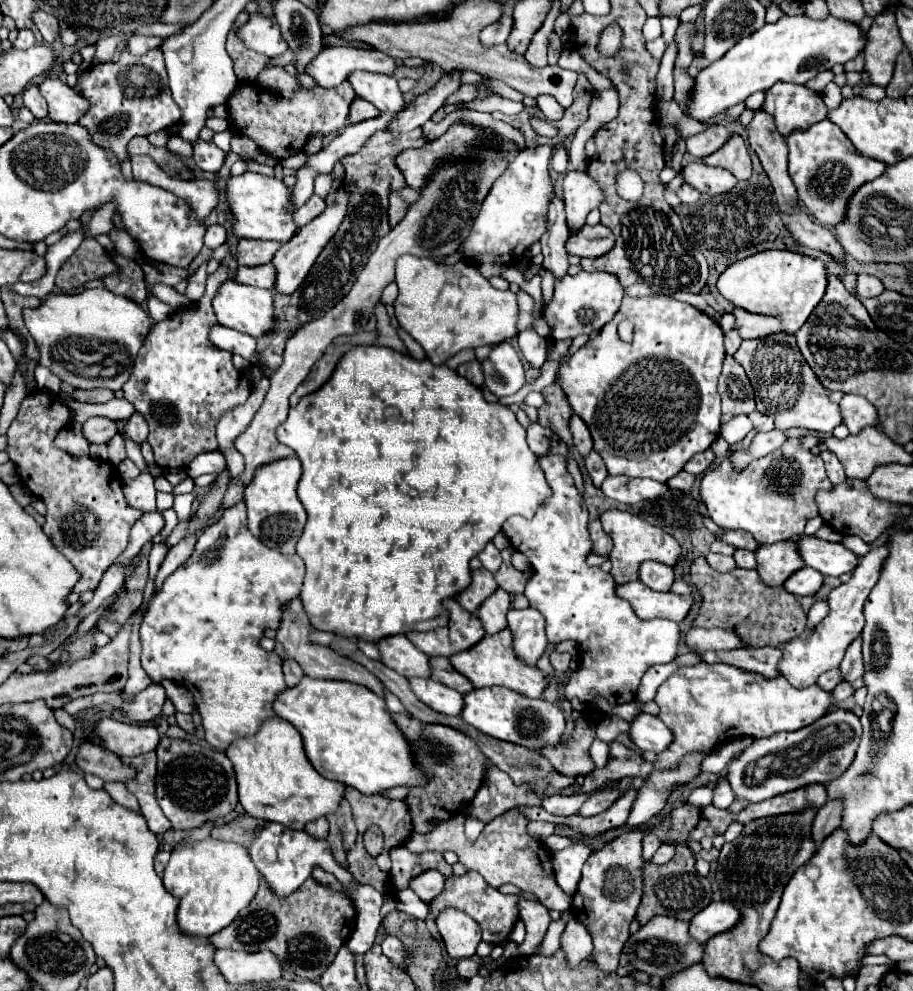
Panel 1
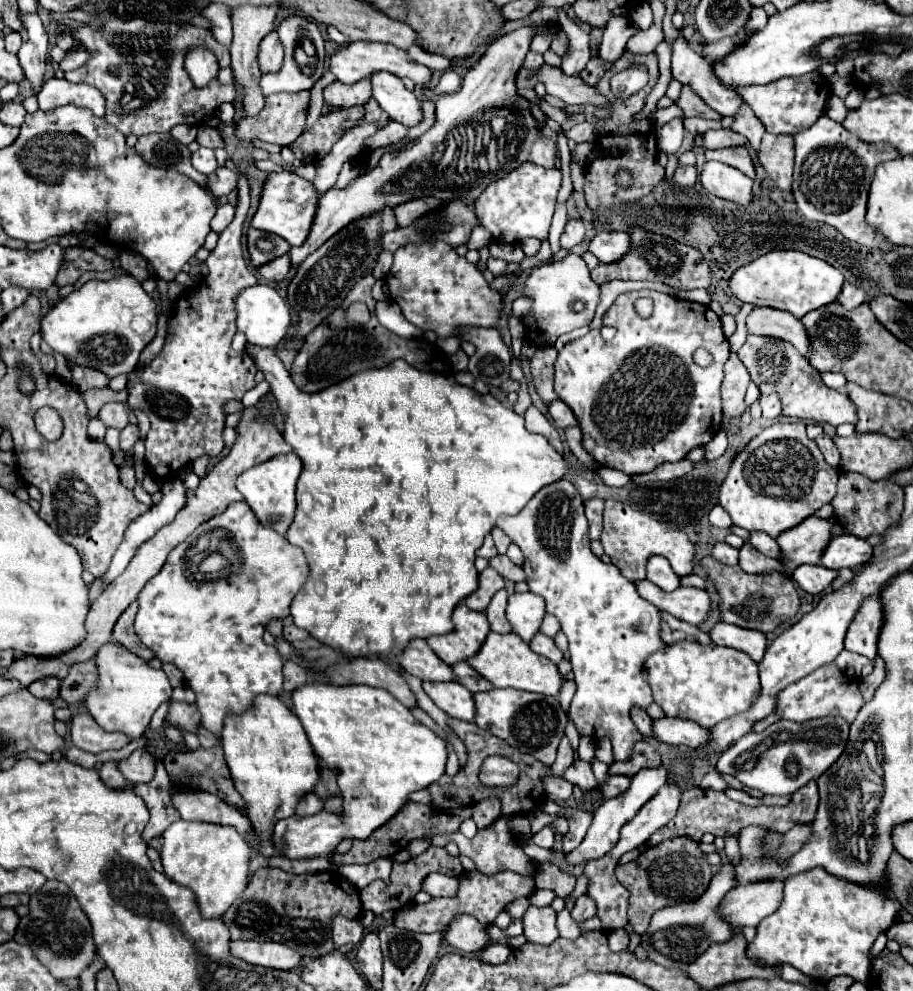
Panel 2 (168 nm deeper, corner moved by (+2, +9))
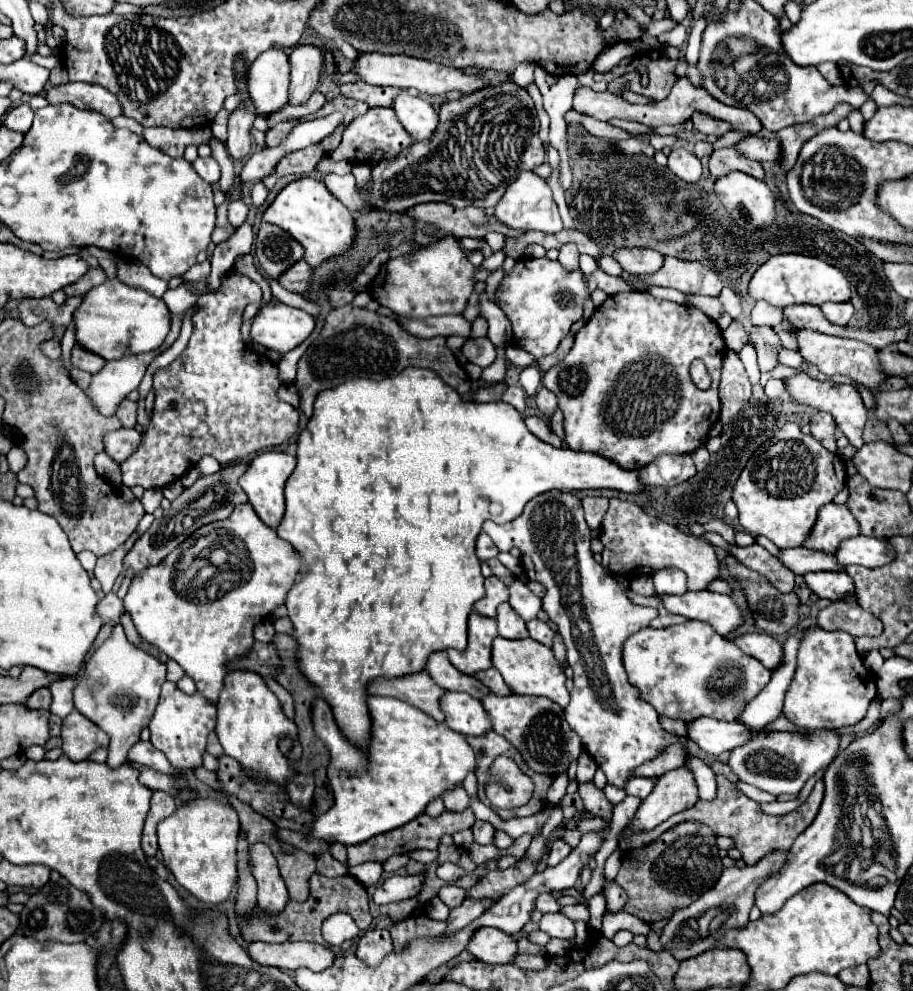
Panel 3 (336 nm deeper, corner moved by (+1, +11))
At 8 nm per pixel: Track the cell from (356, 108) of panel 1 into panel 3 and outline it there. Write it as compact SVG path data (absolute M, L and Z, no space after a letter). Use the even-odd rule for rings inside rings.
M373 107L365 115L357 117L345 131L343 131L343 141L339 147L329 155L333 161L349 161L353 165L359 163L371 163L375 151L383 153L383 159L395 159L405 147L413 143L413 137L403 129L399 123L397 115L393 109L387 107Z

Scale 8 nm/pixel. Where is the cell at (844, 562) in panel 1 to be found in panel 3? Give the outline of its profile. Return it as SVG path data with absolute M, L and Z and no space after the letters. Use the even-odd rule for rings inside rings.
M851 537L849 541L843 541L837 549L837 557L841 565L863 565L869 569L877 569L881 565L891 563L893 549L889 549L889 543L885 539L875 539L875 537Z

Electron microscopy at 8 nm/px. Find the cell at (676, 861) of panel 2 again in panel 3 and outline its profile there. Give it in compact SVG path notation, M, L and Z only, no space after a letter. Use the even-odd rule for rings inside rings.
M683 821L647 847L625 851L615 883L627 893L625 913L653 923L671 917L673 911L689 907L711 885L715 885L715 853L719 853L715 833L699 821Z

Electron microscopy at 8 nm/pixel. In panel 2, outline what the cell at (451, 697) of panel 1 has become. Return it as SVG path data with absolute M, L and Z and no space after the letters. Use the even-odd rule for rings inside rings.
M424 681L422 687L428 693L428 697L450 717L456 717L462 721L474 721L472 693L466 691L466 687L462 687L460 683L456 683L456 681L448 681L448 683Z

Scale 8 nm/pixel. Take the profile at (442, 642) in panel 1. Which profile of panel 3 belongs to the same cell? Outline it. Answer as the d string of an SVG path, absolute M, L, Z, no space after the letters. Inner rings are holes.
M471 613L469 617L469 645L463 653L455 649L447 651L449 661L465 675L475 675L479 671L491 669L491 643L497 637L495 619Z

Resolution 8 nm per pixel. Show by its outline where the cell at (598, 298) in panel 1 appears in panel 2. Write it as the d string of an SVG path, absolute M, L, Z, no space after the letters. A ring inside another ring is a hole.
M568 253L566 257L562 257L558 261L536 267L530 273L530 277L526 279L522 293L530 295L534 299L530 317L536 321L538 333L530 333L530 335L532 335L534 343L540 347L554 345L554 341L560 335L564 335L576 327L590 325L590 321L594 319L594 313L596 313L596 307L600 305L600 285L592 281L586 263L582 261L580 255L574 255L574 253ZM578 303L584 303L584 309L578 309Z

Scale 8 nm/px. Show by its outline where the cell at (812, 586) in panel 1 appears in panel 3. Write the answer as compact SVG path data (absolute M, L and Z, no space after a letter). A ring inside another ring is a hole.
M807 573L805 575L807 585L817 597L825 597L831 601L845 599L847 595L855 595L853 579L843 573Z

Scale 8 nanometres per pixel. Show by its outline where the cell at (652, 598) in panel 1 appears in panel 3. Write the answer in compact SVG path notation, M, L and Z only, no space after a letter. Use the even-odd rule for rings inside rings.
M687 591L683 595L663 597L663 605L669 613L707 621L723 637L735 633L743 625L743 615L737 603L729 595L719 595L713 591Z

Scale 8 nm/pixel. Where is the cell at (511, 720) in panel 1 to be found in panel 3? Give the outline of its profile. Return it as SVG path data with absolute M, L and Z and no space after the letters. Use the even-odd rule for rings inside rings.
M487 695L483 699L483 707L487 709L493 731L507 737L519 753L523 755L523 761L535 771L543 775L557 777L559 773L565 773L571 765L571 761L579 759L583 751L583 743L577 737L577 733L567 725L563 717L563 709L555 705L555 701L545 697L527 697L527 695Z

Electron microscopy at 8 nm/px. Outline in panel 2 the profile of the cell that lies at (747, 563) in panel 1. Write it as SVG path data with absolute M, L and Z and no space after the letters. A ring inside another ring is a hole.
M744 543L740 547L740 567L746 573L762 573L762 571L772 571L772 569L782 571L782 565L778 561L762 555L754 547L750 547L750 543Z

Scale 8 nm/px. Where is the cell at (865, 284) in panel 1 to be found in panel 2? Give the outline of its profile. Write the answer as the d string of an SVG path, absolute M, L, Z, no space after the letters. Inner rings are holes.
M846 281L842 291L840 291L840 295L838 295L838 299L846 307L856 307L856 305L860 305L866 299L866 289L862 285L858 285L858 283L854 285L854 283Z

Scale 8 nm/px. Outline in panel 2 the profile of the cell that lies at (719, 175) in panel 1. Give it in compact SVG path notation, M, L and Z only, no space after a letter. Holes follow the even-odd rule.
M706 161L700 181L706 191L720 199L728 199L738 205L748 205L752 199L752 179L734 167L726 167L726 163Z

